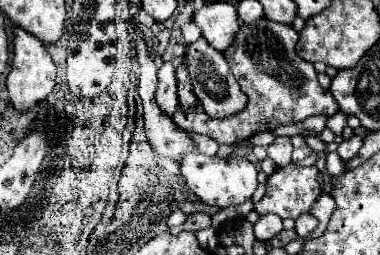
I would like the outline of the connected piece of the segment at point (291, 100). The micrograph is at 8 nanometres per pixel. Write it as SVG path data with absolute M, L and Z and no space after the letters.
M262 18L250 26L242 26L234 44L226 50L224 58L230 64L230 70L236 76L240 88L248 94L248 108L238 116L222 120L206 116L202 108L188 112L176 110L174 120L184 130L206 134L218 140L220 144L232 144L250 138L254 132L270 131L275 128L274 124L292 124L292 122L302 122L302 118L314 114L332 116L340 112L340 106L334 100L334 96L330 96L330 90L318 84L314 66L296 54L296 42L298 42L298 32L294 32L294 28L288 24L278 24Z

